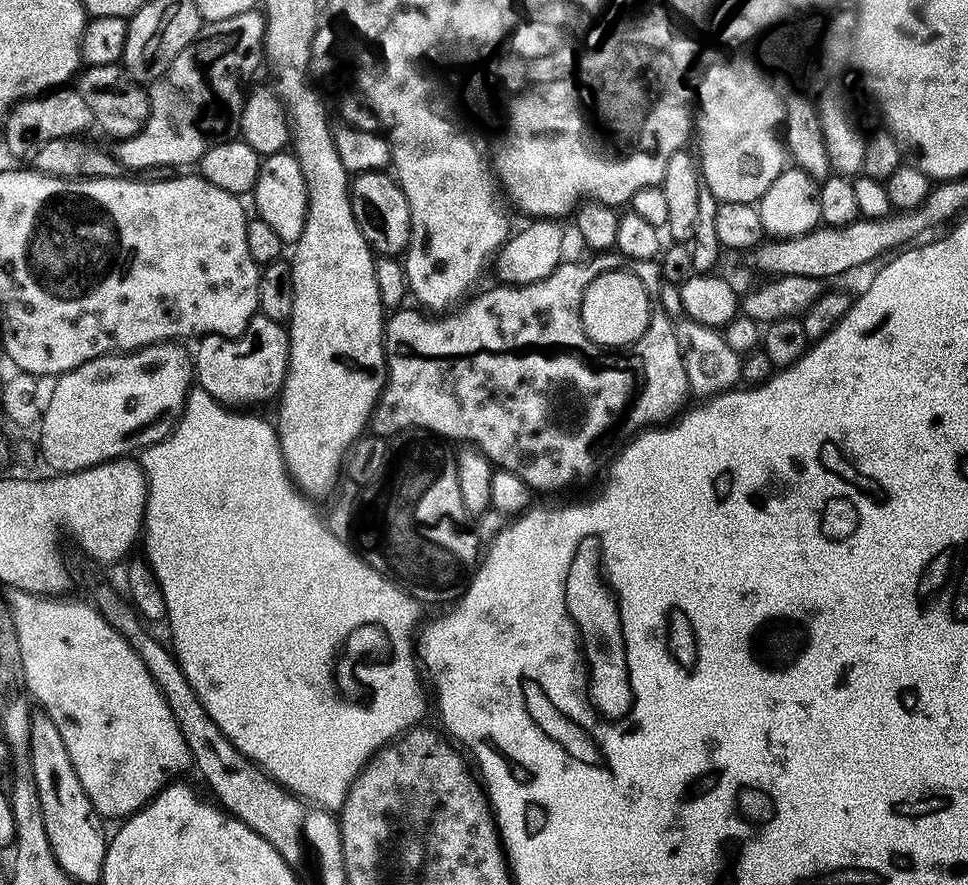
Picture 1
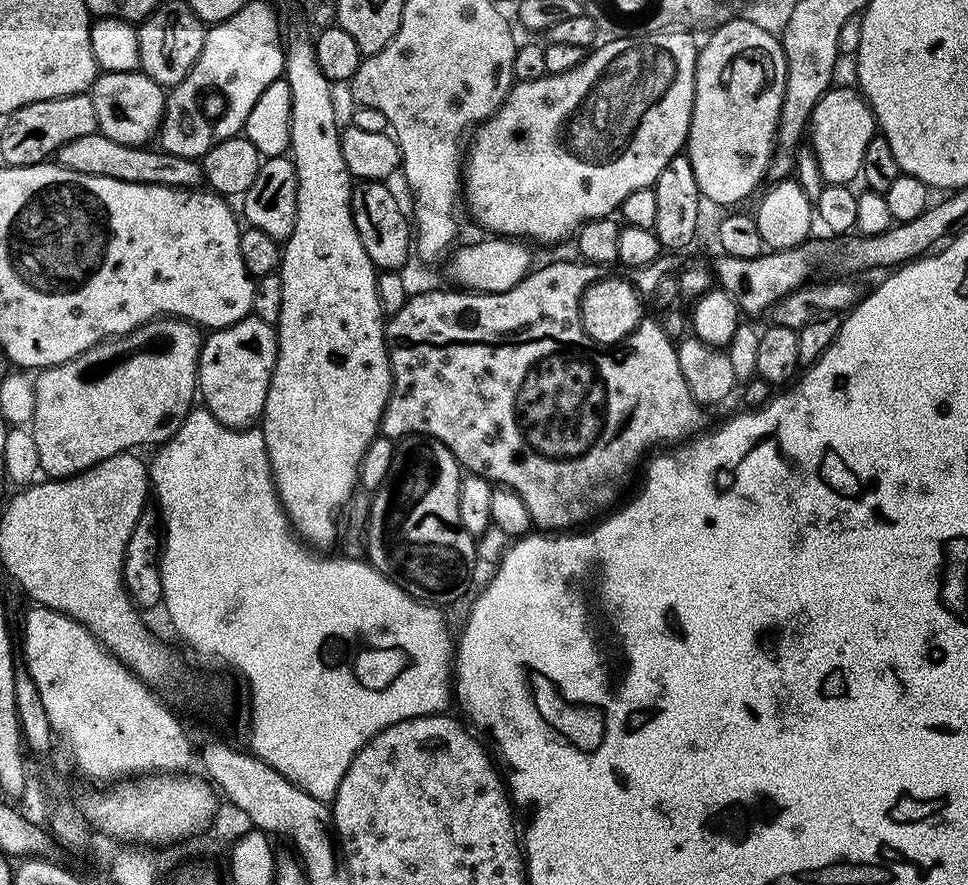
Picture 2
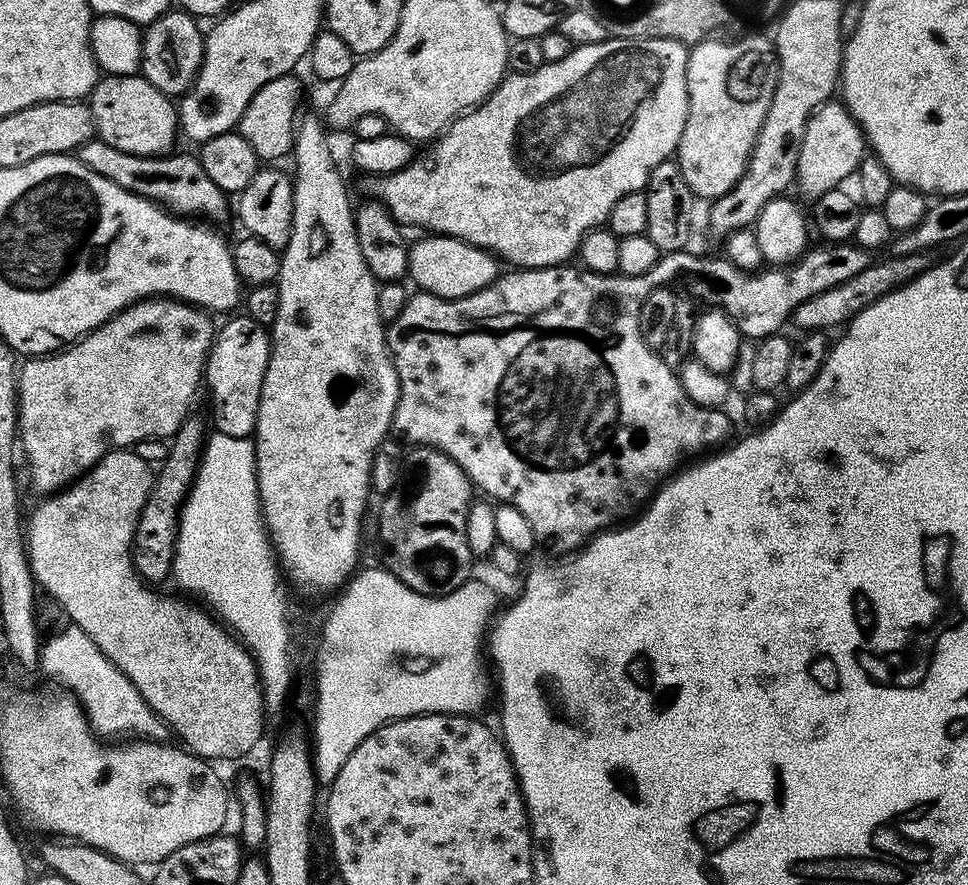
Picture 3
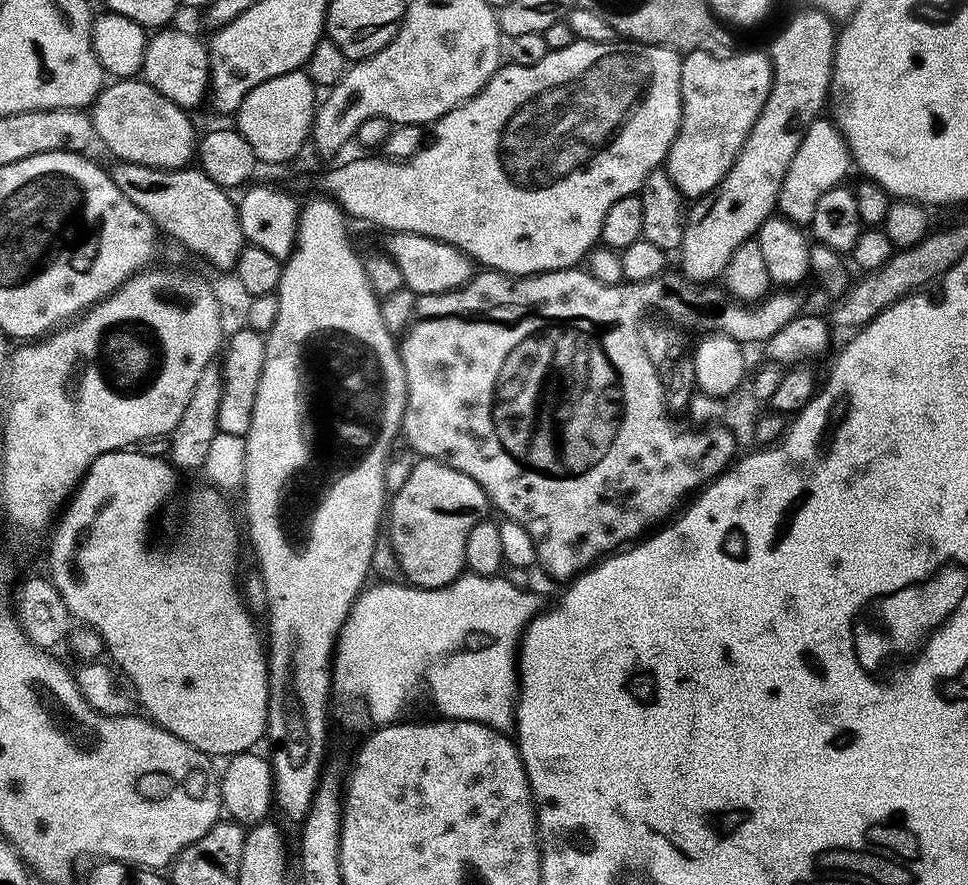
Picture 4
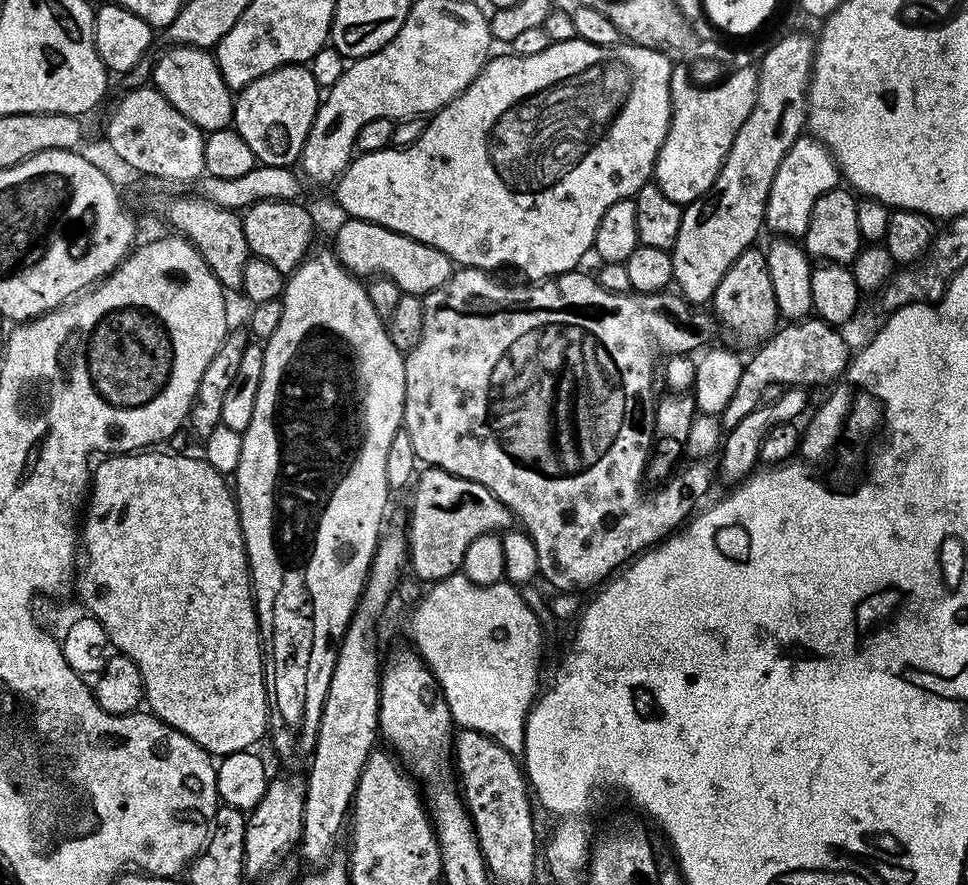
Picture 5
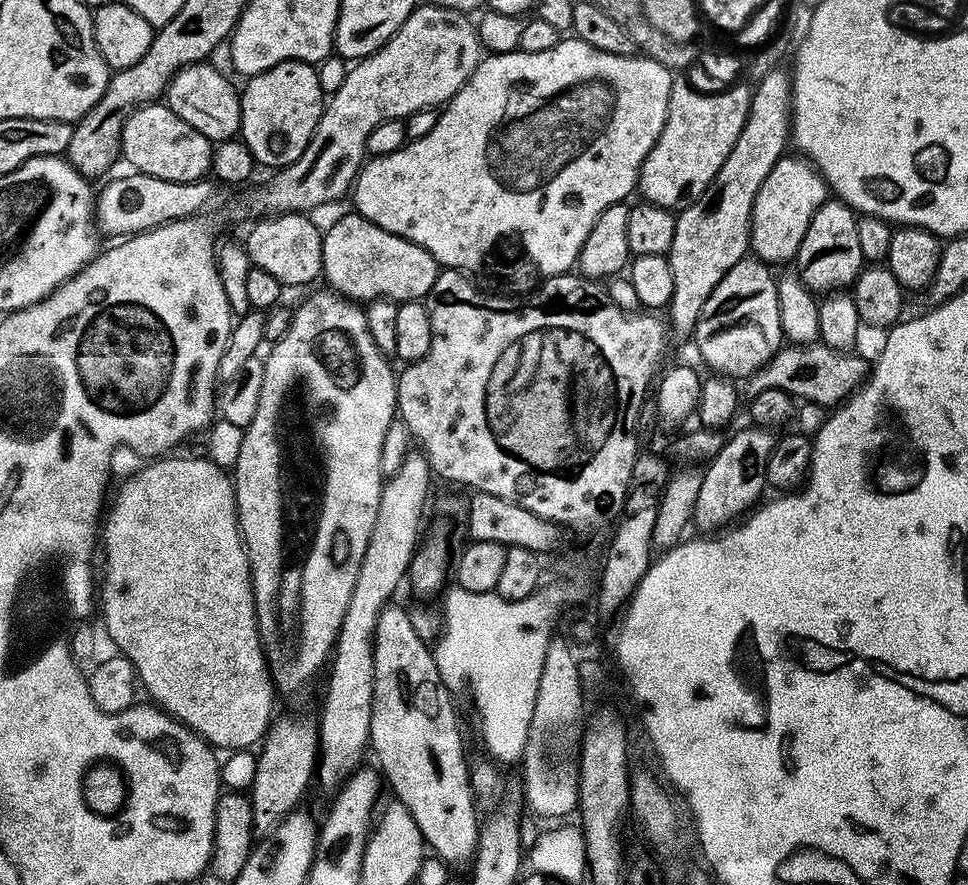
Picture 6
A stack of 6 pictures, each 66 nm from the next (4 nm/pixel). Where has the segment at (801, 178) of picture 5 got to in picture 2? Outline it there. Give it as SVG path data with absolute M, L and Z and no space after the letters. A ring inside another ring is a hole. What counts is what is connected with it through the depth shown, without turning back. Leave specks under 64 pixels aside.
M833 86L828 93L814 106L810 121L810 149L815 154L818 170L825 185L851 185L862 170L862 154L866 154L866 146L870 146L870 138L877 135L876 116L868 101L855 87L839 88Z

